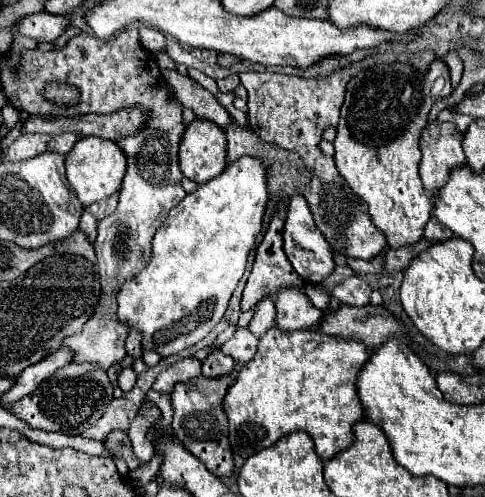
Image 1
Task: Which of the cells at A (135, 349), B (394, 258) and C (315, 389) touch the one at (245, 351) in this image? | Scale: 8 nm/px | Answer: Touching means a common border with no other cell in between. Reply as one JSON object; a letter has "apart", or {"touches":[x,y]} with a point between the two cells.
{"A":"apart","B":"apart","C":{"touches":[253,354]}}

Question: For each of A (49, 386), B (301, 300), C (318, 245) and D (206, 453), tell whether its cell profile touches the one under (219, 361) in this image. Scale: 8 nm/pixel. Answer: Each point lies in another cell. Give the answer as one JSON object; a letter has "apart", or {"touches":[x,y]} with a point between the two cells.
{"A":"apart","B":"apart","C":"apart","D":{"touches":[218,377]}}

